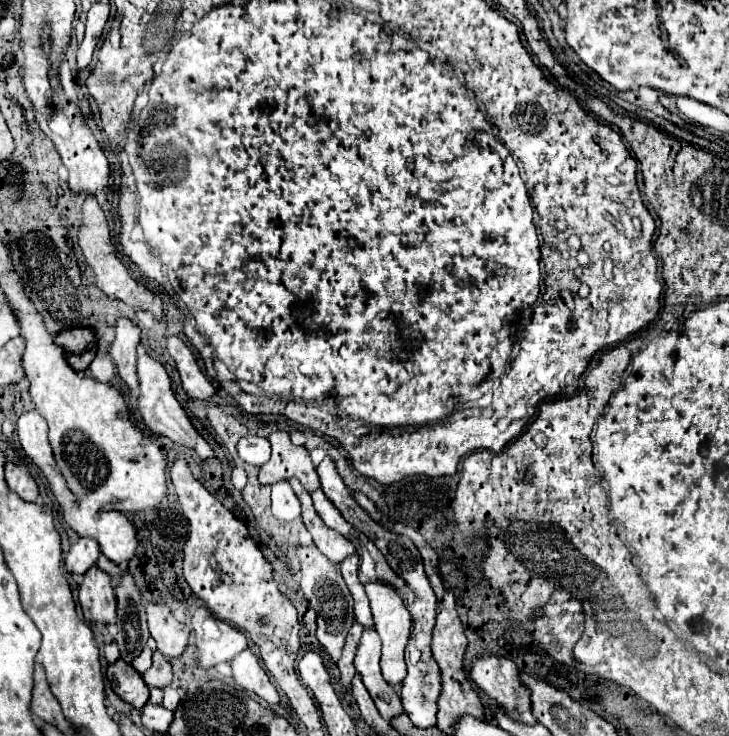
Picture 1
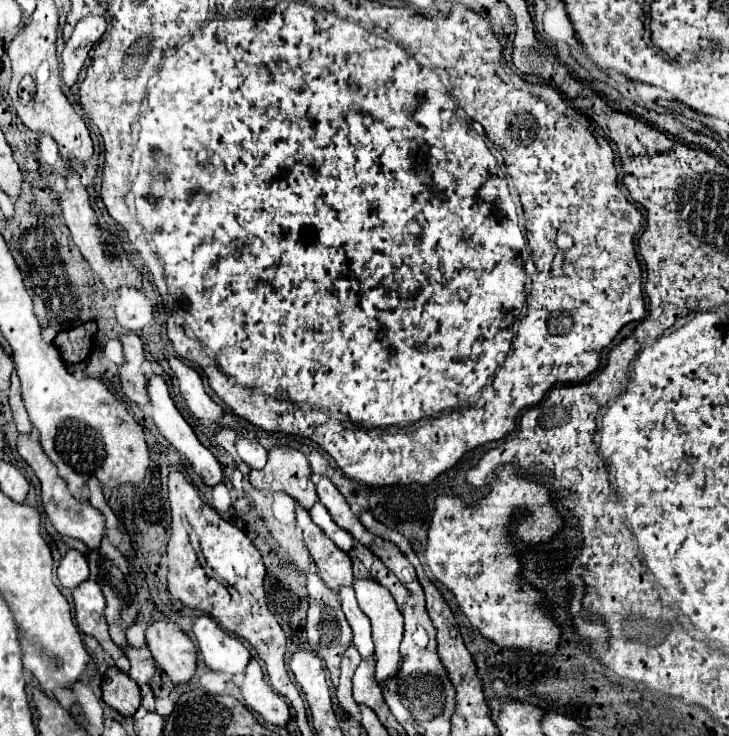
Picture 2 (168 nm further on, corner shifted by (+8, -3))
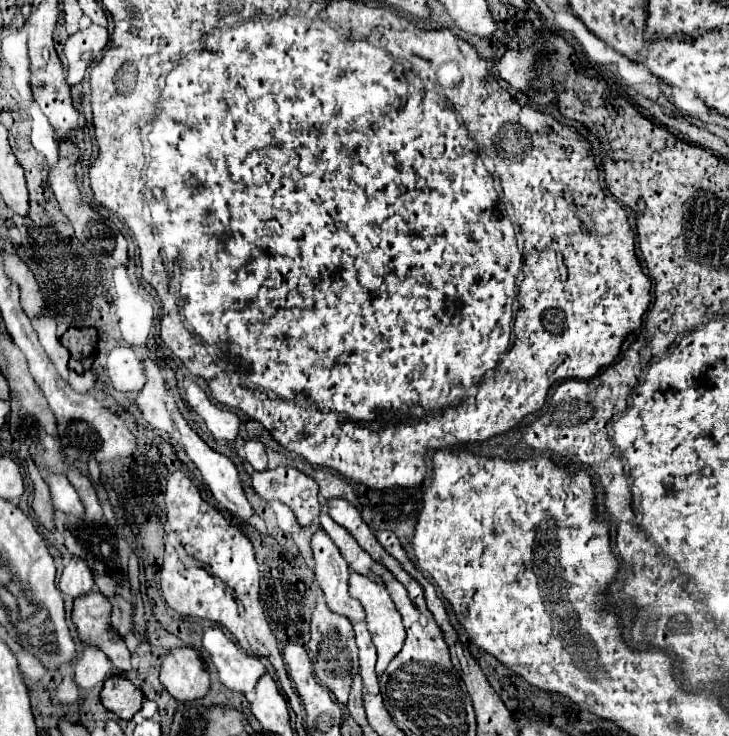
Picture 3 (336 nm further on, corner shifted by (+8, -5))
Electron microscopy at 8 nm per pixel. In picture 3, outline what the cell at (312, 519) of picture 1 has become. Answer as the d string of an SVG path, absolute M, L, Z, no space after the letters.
M317 530L311 536L311 550L315 558L315 576L323 588L329 608L337 614L347 616L351 622L363 620L363 606L359 600L351 598L347 590L349 566L339 554L339 548L333 544L327 532Z

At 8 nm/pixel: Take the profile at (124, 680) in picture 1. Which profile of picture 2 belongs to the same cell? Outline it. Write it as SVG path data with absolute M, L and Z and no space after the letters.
M115 666L107 668L101 682L101 692L103 700L123 716L133 716L141 706L139 686Z

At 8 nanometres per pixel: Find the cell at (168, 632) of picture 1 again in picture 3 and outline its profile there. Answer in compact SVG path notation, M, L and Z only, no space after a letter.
M173 648L161 664L161 684L181 702L203 698L209 690L209 674L193 648Z

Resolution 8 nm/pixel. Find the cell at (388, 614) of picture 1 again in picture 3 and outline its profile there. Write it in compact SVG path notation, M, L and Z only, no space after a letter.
M351 574L349 578L349 592L353 598L357 598L363 608L365 608L365 614L367 614L367 628L371 632L371 638L373 638L373 644L377 648L377 668L375 672L381 674L385 672L385 668L389 666L389 662L399 654L399 650L403 648L403 640L405 640L405 628L401 624L401 614L397 612L389 592L385 590L385 586L369 580L367 576L359 576L359 574Z

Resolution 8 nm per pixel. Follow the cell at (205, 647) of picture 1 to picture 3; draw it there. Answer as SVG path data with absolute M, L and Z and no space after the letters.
M209 626L203 632L203 648L211 656L219 680L235 692L251 692L265 672L257 656L239 648L219 626Z

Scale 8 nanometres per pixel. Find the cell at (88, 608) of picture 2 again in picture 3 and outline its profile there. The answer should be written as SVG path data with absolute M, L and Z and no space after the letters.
M89 592L75 598L73 604L73 624L83 642L97 646L107 654L119 672L131 670L131 654L125 642L111 628L111 604L101 592Z

